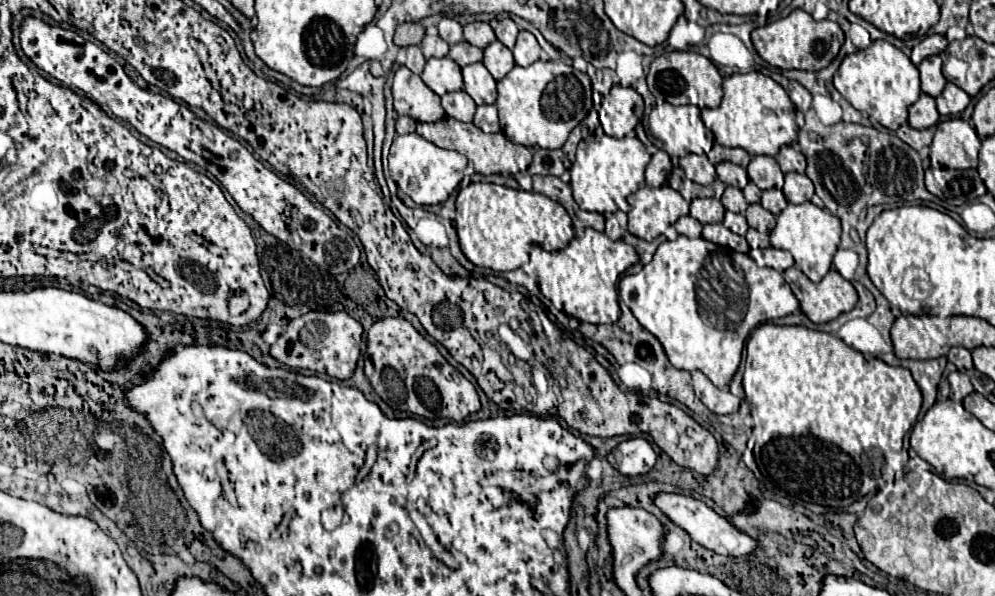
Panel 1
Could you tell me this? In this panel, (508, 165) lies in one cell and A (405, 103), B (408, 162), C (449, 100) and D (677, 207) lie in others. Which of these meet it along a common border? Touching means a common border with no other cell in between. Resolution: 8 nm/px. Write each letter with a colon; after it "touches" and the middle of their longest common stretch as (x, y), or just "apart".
A: touches (433, 121)
B: touches (440, 146)
C: touches (458, 119)
D: apart

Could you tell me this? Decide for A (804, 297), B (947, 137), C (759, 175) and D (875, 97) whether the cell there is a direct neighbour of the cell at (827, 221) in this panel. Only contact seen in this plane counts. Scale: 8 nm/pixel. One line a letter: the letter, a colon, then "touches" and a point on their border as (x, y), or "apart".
A: touches (808, 277)
B: apart
C: apart
D: apart

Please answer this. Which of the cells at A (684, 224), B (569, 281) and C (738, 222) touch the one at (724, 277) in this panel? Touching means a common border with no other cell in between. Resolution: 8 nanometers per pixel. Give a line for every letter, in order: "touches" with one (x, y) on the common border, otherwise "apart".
A: touches (690, 237)
B: touches (617, 286)
C: apart

